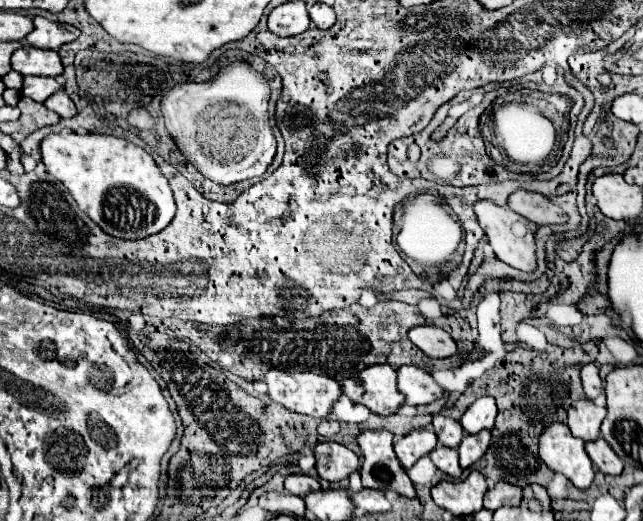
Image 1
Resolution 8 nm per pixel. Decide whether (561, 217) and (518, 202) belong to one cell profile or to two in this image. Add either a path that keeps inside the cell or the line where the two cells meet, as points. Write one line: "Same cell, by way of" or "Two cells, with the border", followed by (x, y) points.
Same cell, by way of (540, 215)

